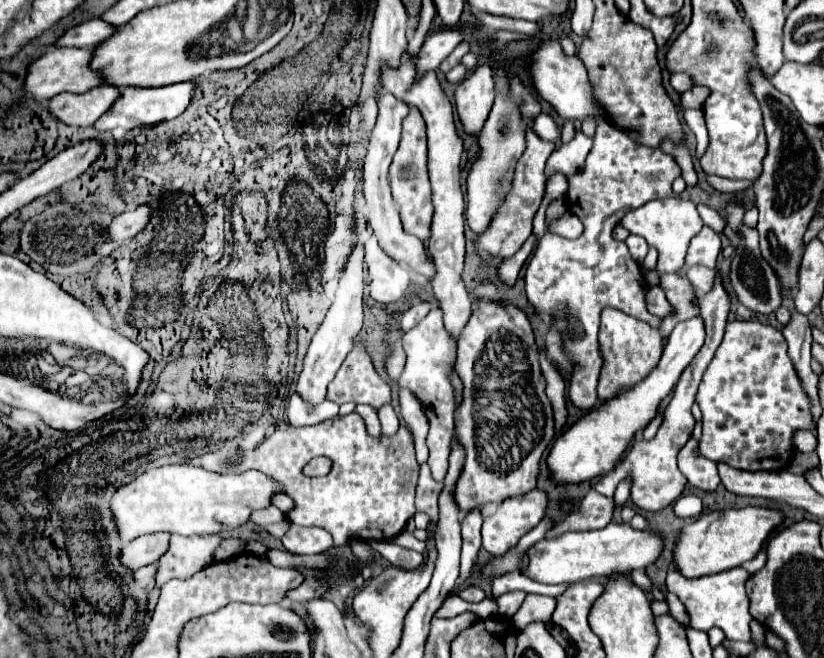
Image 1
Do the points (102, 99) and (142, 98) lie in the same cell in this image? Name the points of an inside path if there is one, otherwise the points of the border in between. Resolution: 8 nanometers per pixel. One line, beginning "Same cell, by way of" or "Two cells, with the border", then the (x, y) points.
Two cells, with the border (93, 126), (106, 111), (112, 108), (116, 99), (120, 97), (123, 88)

